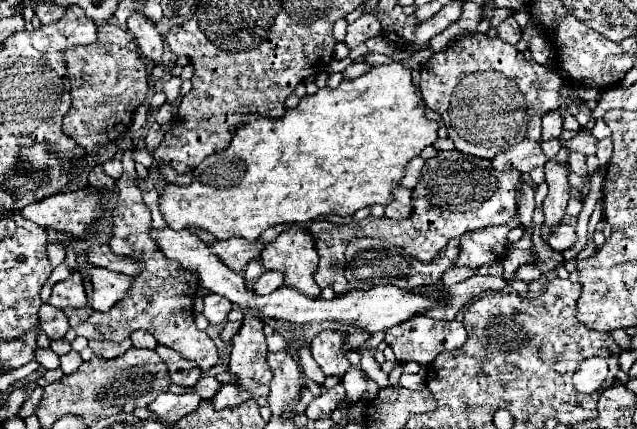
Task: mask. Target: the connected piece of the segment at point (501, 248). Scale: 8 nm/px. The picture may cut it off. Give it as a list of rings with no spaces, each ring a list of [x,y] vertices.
[[[515,215],[505,225],[493,225],[493,227],[463,233],[459,239],[461,243],[459,243],[457,265],[467,265],[473,269],[479,269],[481,265],[501,261],[505,251],[511,245],[507,239],[507,233],[515,227],[521,227],[519,215]]]

